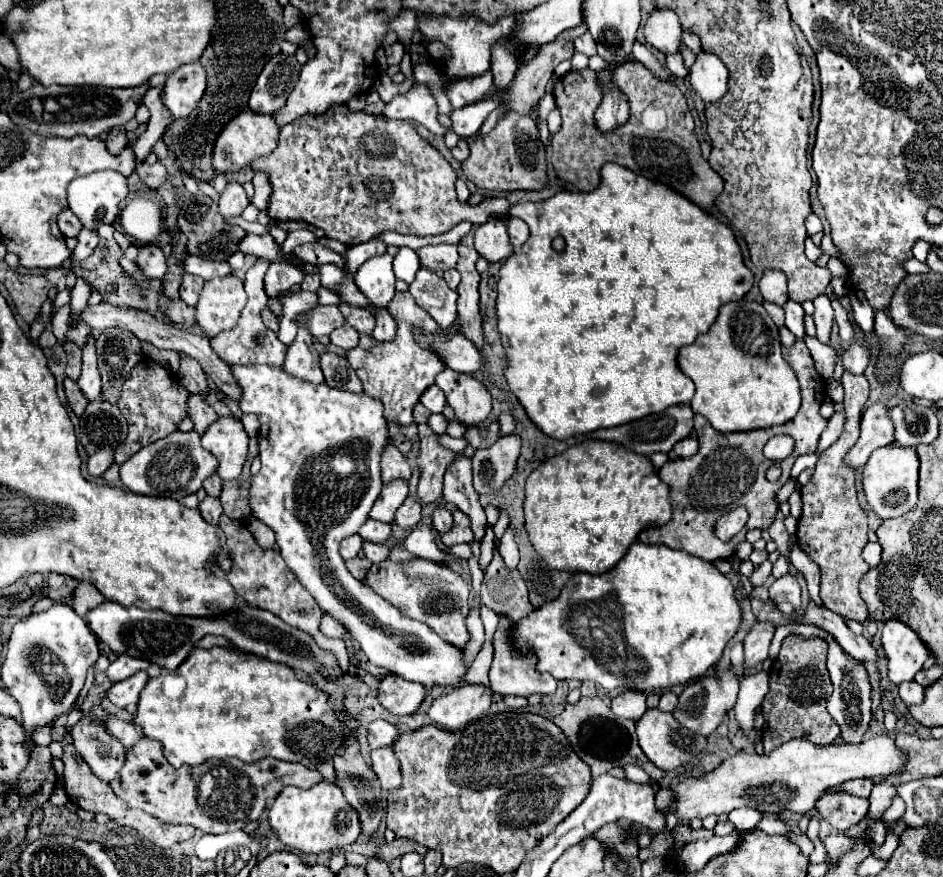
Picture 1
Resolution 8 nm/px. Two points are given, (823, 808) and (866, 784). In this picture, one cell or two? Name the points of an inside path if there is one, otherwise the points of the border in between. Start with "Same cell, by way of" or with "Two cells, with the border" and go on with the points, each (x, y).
Two cells, with the border (842, 789), (844, 791), (847, 791), (848, 793), (858, 796), (859, 798), (868, 799)

